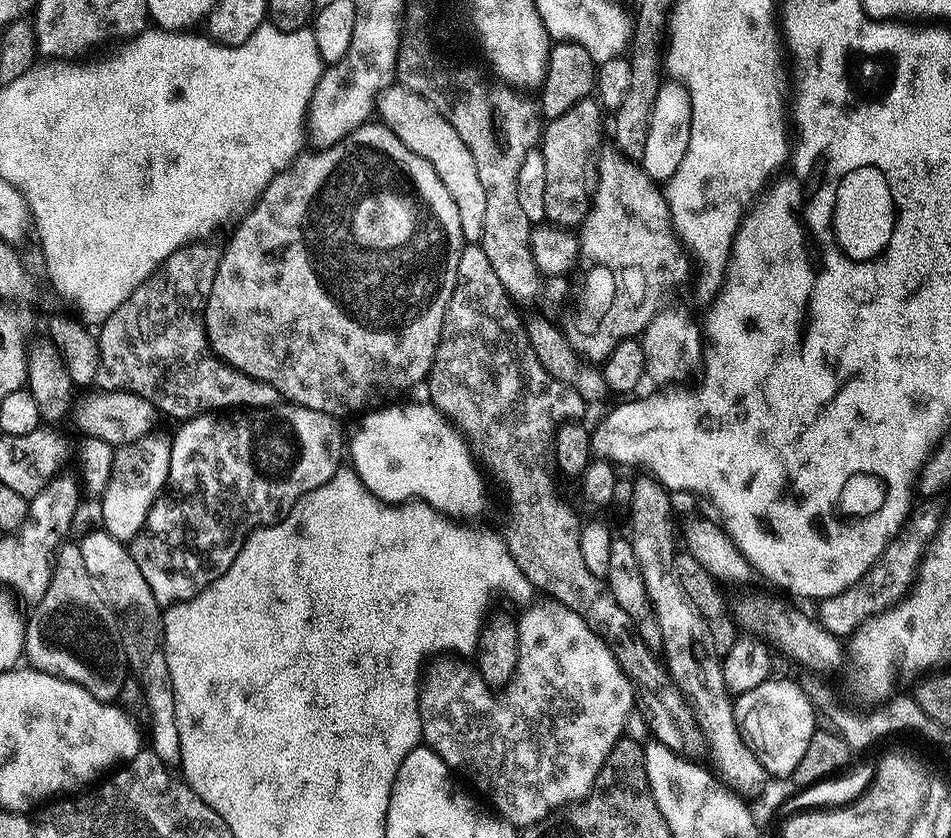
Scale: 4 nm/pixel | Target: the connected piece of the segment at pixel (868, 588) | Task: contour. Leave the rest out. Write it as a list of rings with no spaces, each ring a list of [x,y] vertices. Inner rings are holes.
[[[915,516],[909,517],[899,535],[883,548],[882,554],[878,555],[860,576],[858,584],[845,589],[843,594],[838,594],[821,601],[824,603],[820,606],[821,618],[819,616],[819,619],[826,631],[838,638],[850,635],[860,621],[858,615],[856,616],[858,610],[855,607],[858,600],[861,603],[860,610],[862,613],[860,614],[864,616],[872,614],[874,610],[873,605],[870,606],[869,604],[871,599],[880,600],[878,602],[886,604],[898,600],[913,583],[923,544],[921,520],[915,518]],[[842,607],[844,608],[836,614],[836,611]]]

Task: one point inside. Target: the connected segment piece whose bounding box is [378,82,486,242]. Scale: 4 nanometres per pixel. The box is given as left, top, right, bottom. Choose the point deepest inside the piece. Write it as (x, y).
(418, 124)

